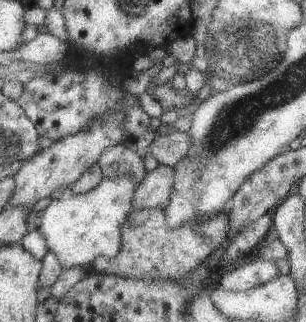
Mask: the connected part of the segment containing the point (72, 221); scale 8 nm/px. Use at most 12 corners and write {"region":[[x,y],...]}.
{"region":[[129,175],[53,199],[39,230],[64,269],[115,258]]}

